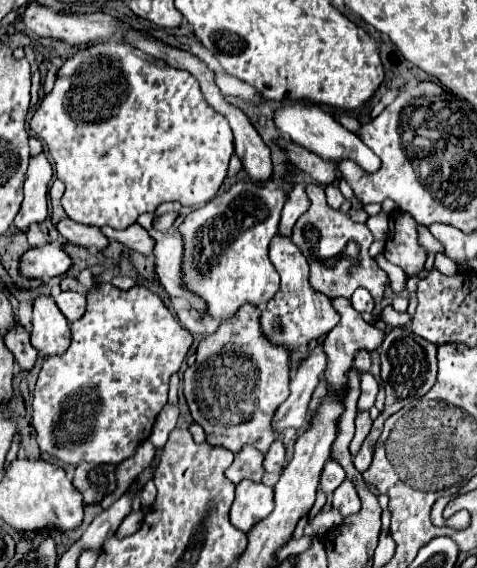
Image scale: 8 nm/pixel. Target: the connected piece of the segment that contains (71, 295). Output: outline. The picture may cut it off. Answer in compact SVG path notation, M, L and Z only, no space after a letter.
M66 291L66 293L60 293L60 295L56 297L56 305L58 305L58 309L62 311L62 315L68 319L68 323L74 323L76 319L80 319L80 317L84 315L86 299L84 299L84 295L80 295L80 293Z

